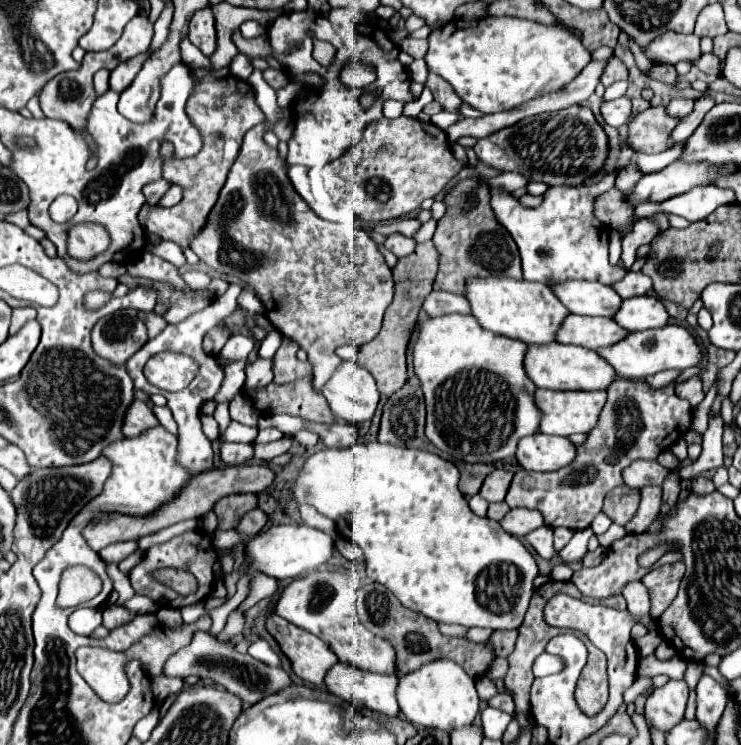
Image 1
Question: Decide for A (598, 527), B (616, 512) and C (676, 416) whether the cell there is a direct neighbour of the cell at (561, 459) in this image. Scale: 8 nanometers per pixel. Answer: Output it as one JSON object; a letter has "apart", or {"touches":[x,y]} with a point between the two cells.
{"A":"apart","B":"apart","C":{"touches":[552,471]}}

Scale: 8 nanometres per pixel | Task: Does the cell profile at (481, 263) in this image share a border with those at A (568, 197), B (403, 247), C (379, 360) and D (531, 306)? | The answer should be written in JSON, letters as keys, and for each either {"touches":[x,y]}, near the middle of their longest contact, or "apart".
{"A":{"touches":[506,231]},"B":"apart","C":{"touches":[438,262]},"D":{"touches":[489,277]}}

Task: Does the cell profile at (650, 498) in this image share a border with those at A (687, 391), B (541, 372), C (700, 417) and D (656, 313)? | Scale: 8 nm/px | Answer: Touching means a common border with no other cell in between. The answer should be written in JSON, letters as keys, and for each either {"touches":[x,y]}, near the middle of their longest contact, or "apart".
{"A":"apart","B":"apart","C":"apart","D":"apart"}

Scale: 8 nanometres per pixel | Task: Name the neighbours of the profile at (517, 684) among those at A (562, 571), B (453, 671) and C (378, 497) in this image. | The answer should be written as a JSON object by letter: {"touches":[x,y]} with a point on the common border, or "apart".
{"A":{"touches":[559,581]},"B":"apart","C":{"touches":[527,609]}}

